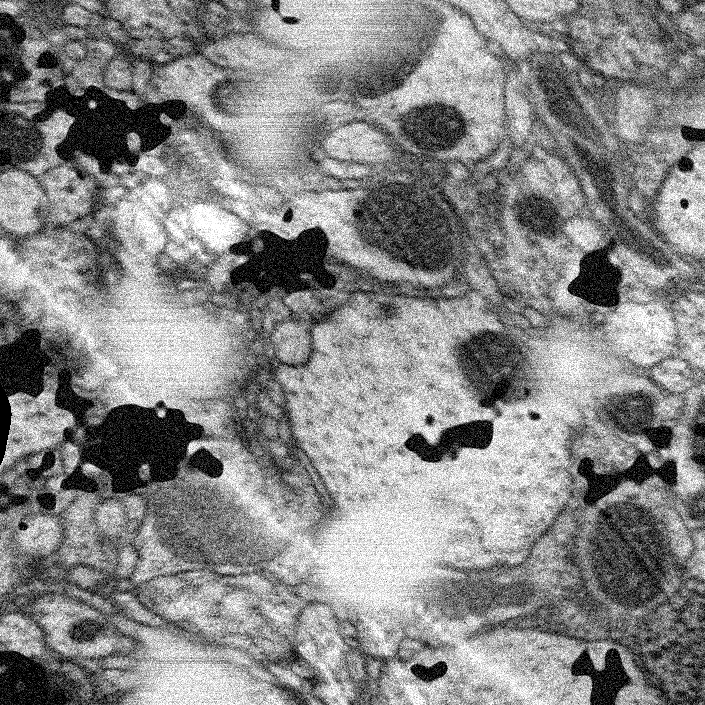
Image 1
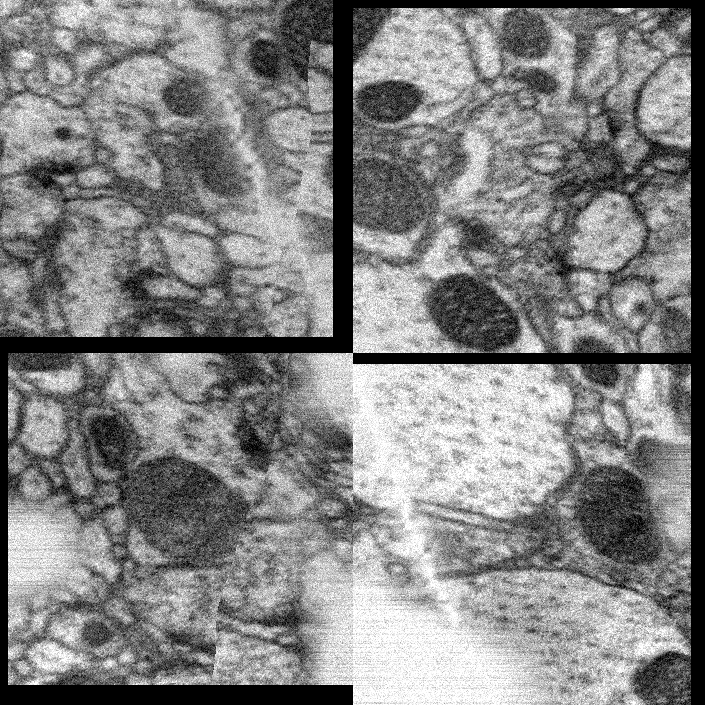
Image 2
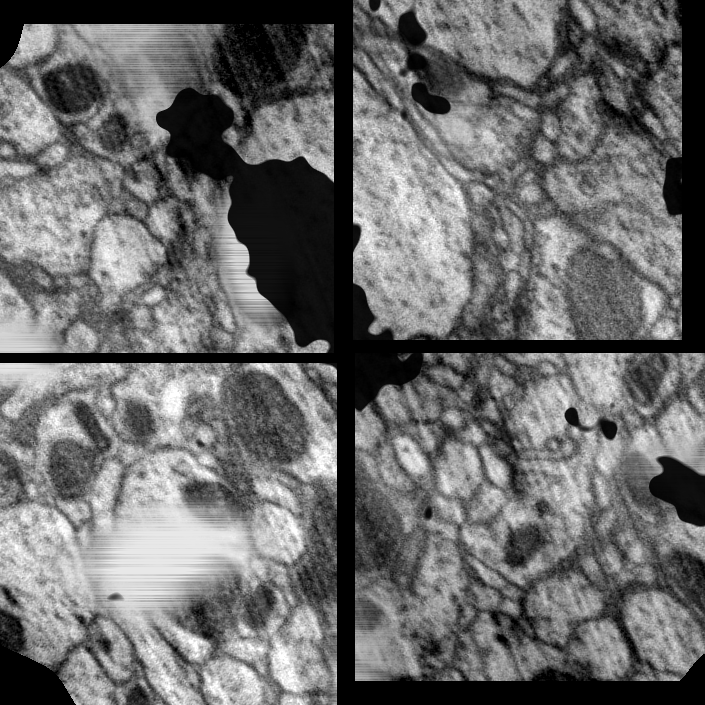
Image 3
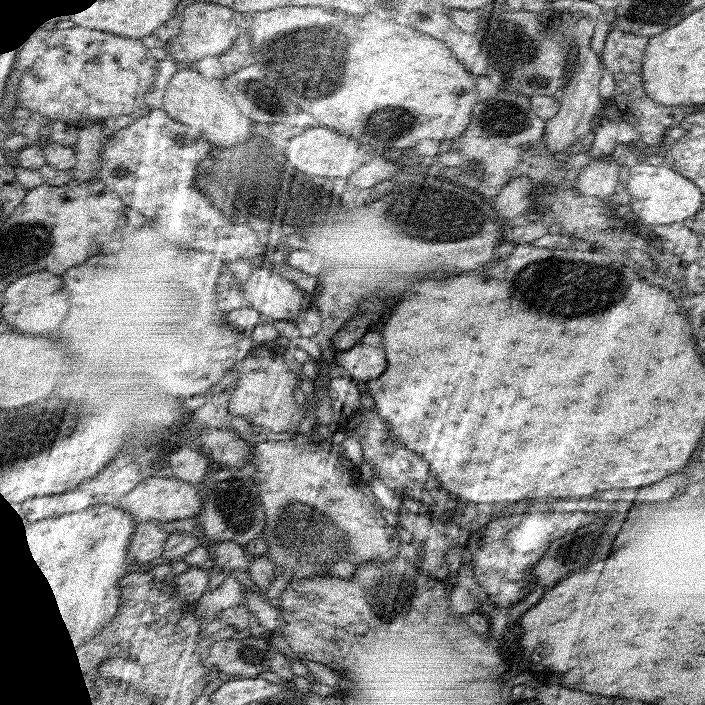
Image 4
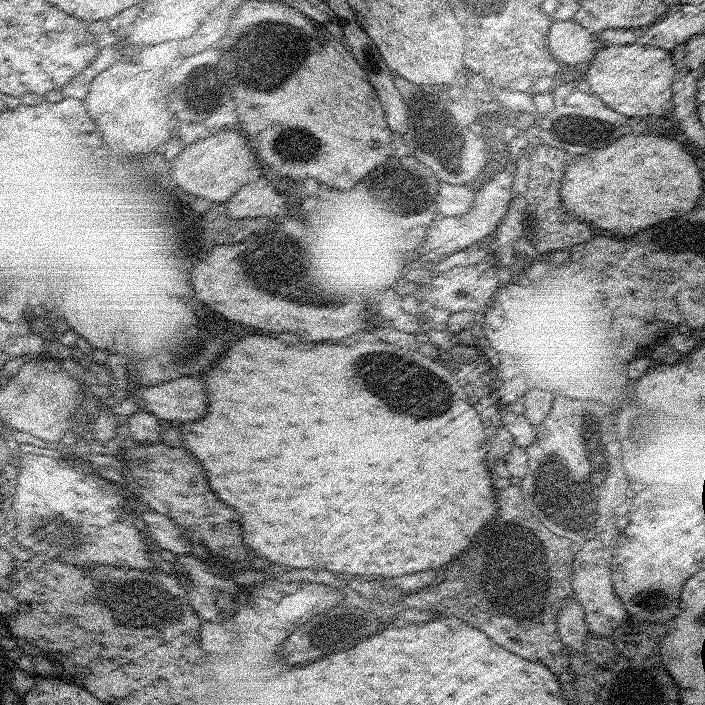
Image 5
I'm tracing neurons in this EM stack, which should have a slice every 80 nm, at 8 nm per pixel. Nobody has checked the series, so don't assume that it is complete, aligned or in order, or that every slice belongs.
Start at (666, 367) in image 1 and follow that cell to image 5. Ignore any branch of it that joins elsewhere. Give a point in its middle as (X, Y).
(538, 404)

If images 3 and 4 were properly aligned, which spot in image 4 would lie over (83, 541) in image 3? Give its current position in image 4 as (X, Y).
(438, 5)

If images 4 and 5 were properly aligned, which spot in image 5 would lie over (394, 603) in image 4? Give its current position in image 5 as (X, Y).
(140, 613)

